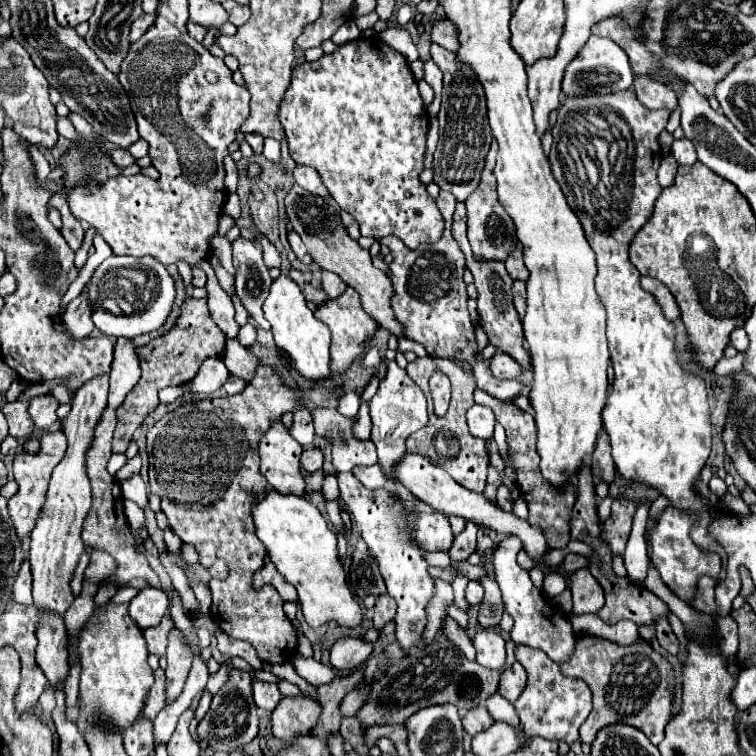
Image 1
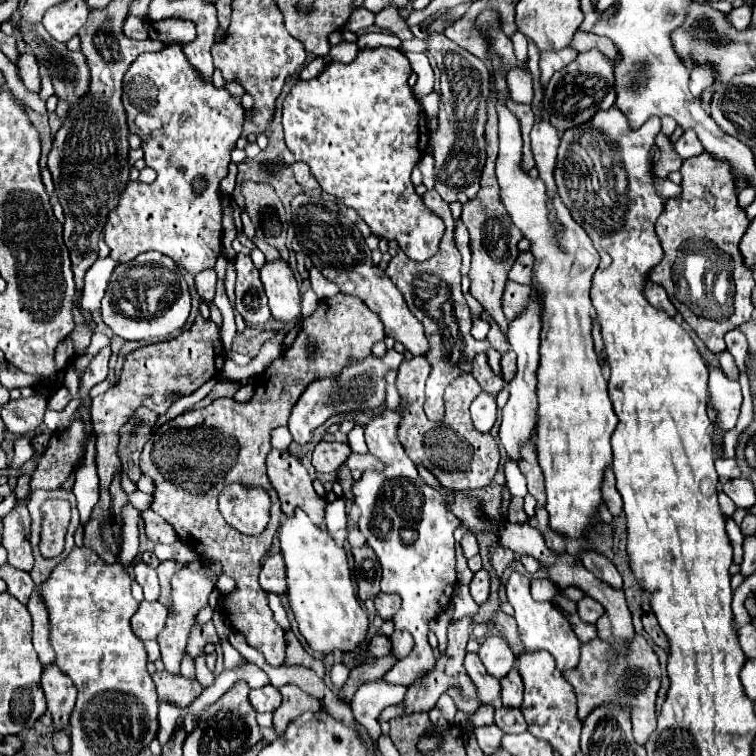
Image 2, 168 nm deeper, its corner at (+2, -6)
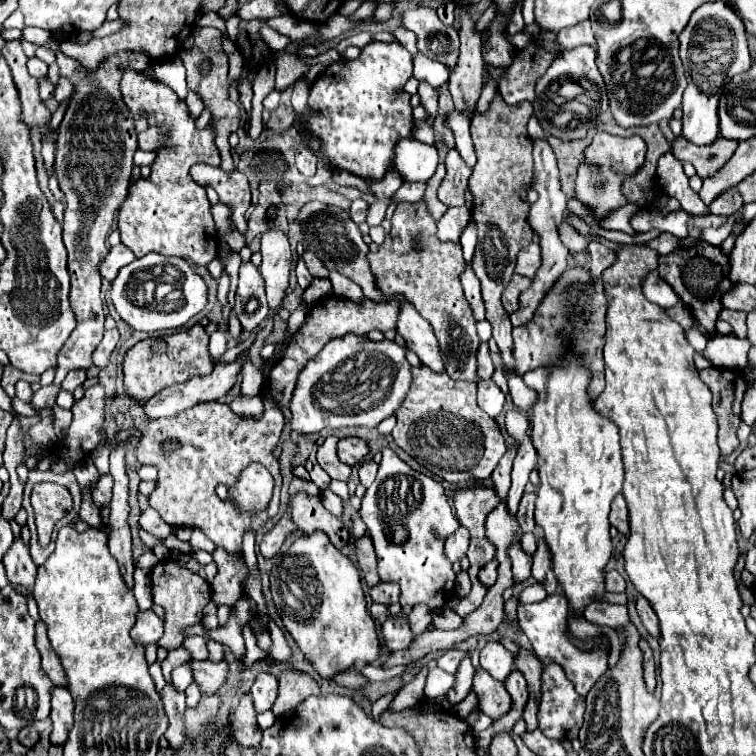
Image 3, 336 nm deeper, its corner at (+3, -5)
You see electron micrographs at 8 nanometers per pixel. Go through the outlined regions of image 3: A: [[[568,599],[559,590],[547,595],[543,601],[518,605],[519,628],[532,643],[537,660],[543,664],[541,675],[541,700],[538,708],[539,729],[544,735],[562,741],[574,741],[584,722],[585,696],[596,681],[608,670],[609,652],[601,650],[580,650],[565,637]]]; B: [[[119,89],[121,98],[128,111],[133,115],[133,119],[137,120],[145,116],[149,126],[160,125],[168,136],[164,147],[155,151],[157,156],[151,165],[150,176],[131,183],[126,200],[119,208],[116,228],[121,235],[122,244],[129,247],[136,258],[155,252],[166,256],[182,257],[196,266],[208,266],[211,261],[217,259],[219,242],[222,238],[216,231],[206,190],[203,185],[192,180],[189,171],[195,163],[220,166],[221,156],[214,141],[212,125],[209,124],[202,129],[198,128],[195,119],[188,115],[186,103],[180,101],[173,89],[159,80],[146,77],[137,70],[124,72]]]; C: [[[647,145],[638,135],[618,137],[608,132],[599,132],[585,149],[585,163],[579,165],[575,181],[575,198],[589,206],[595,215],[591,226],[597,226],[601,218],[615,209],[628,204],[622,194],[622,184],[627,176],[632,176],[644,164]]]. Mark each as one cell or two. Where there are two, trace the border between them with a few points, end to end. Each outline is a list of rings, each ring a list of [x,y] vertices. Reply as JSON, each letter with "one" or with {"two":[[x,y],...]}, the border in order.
{"A":{"two":[[543,666],[549,663],[556,663],[565,672],[575,690],[584,696]]},"B":"one","C":"one"}

